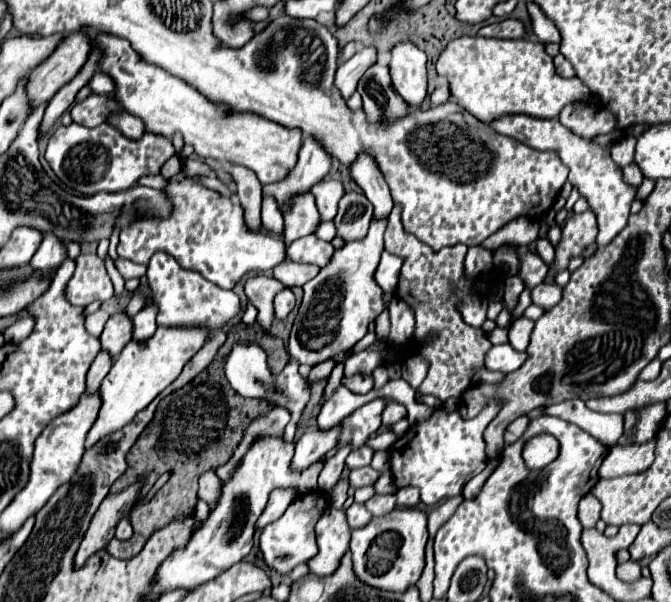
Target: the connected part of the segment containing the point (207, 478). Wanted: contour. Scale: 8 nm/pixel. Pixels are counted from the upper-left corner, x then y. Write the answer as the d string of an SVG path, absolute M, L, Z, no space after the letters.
M207 471L199 477L199 497L207 501L209 507L211 503L215 503L215 497L219 497L219 489L221 489L221 479L213 471Z

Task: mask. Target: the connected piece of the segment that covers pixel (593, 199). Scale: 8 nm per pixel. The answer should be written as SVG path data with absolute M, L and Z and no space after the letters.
M507 115L493 121L491 127L497 133L511 137L531 149L559 153L561 161L569 167L569 183L581 193L581 197L587 199L589 209L597 217L597 227L599 227L597 247L605 247L627 225L629 209L635 199L635 189L623 183L621 167L613 163L613 159L607 153L607 147L597 145L593 139L583 139L571 133L567 127L559 123L559 119L533 119L527 115Z

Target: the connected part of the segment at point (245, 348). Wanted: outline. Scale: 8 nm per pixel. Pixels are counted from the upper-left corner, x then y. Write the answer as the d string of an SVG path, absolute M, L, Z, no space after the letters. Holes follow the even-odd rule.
M235 343L225 359L225 377L229 381L229 385L241 395L241 397L249 397L249 399L265 399L271 407L285 407L291 411L291 421L289 425L285 427L285 439L293 439L295 435L295 425L299 423L307 403L309 403L309 397L311 397L311 389L307 389L305 385L305 379L299 375L299 363L297 365L291 365L291 373L289 373L289 367L283 369L279 375L273 375L269 371L269 365L267 365L267 357L265 357L265 351L255 345L255 343ZM297 371L297 373L293 373ZM293 375L295 375L295 381L293 381Z

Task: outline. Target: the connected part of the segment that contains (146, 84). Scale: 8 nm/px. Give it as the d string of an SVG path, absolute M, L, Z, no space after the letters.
M91 33L91 41L99 41L103 49L103 59L99 69L115 79L117 91L115 99L135 117L141 117L145 131L171 137L173 131L183 135L185 145L193 145L199 157L213 157L225 167L243 165L259 177L261 183L273 183L287 177L287 173L297 163L297 153L301 147L301 131L287 129L275 121L269 121L253 113L237 113L227 105L209 101L197 89L187 85L183 79L143 61L129 41L111 37L107 33Z

